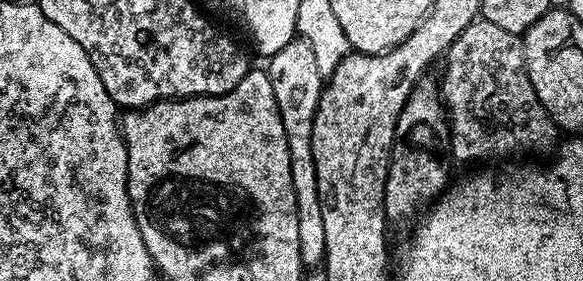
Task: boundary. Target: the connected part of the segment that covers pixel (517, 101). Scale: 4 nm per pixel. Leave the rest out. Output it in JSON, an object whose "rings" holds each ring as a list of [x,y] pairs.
{"rings":[[[477,19],[450,45],[443,56],[444,83],[442,79],[442,98],[448,116],[448,130],[452,132],[451,158],[460,163],[476,163],[479,159],[504,159],[507,155],[544,155],[548,147],[555,148],[558,143],[558,128],[552,116],[546,113],[526,69],[523,38],[494,25],[494,21]]]}

